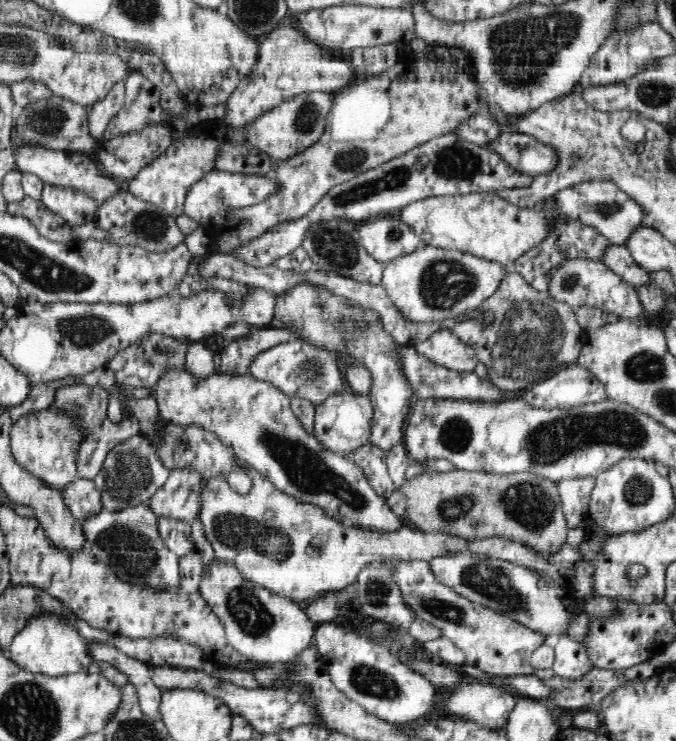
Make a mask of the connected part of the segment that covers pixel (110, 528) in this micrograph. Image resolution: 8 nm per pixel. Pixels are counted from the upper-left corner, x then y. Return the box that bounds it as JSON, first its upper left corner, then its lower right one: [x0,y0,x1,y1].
[77,503,179,590]

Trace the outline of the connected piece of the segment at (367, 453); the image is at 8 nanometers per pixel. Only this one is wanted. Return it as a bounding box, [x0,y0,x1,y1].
[350,443,394,499]

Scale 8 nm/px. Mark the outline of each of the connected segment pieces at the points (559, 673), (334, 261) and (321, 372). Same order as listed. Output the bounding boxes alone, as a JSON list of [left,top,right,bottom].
[[551,634,594,680],[301,219,384,285],[249,338,347,406]]

